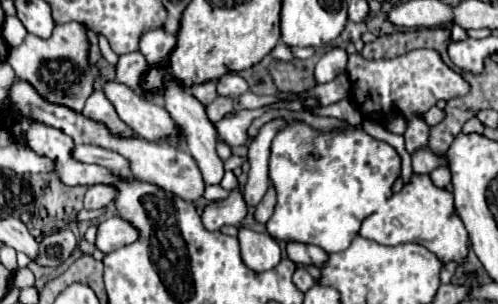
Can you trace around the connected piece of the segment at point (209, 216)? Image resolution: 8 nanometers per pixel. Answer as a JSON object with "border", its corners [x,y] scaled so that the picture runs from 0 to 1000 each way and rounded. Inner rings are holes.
{"border":[[[472,615],[456,655],[420,668],[404,707],[412,753],[440,760],[448,740],[480,740],[496,707],[492,661],[484,648],[484,622]]]}

